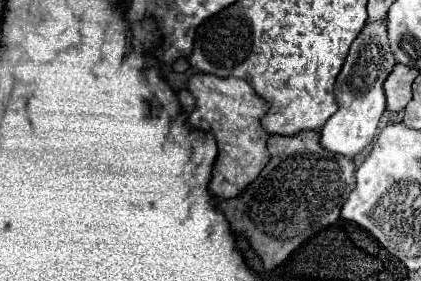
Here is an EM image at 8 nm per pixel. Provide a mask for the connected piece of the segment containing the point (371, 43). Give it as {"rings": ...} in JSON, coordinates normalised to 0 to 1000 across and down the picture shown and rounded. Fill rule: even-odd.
{"rings":[[[874,82],[855,125],[841,139],[822,224],[798,281],[793,331],[803,395],[774,431],[760,466],[760,516],[784,537],[841,566],[865,523],[874,523],[888,495],[898,459],[898,431],[917,395],[917,352],[907,324],[907,295],[936,246],[941,217],[922,181],[922,132],[917,132],[917,82]]]}

